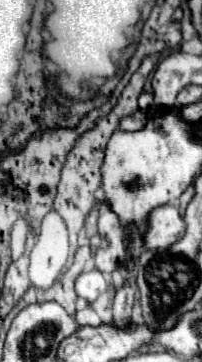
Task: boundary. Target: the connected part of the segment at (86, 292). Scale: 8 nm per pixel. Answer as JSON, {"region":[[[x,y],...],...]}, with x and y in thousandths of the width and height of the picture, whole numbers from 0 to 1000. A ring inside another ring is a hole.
{"region":[[[480,743],[441,749],[441,754],[401,754],[371,776],[371,804],[391,820],[431,826],[441,837],[460,837],[510,804],[530,798],[530,776],[520,776],[520,760]]]}

